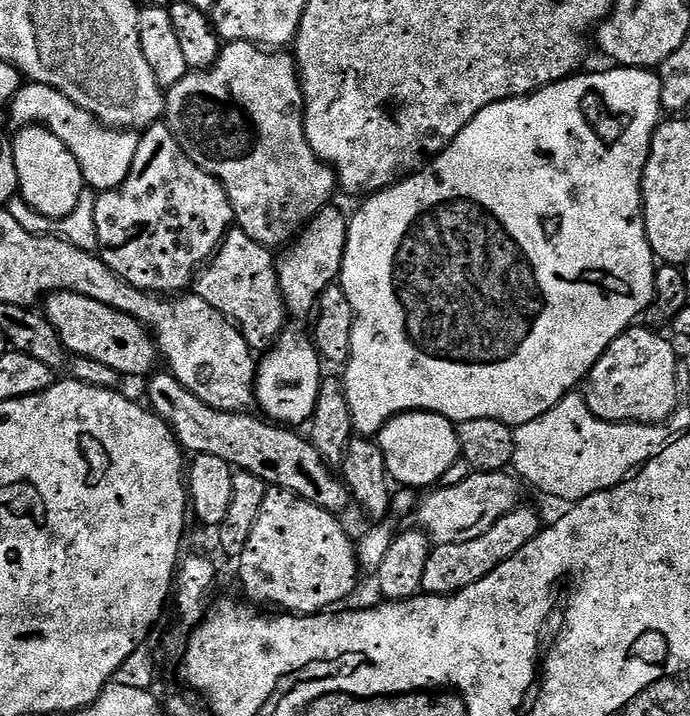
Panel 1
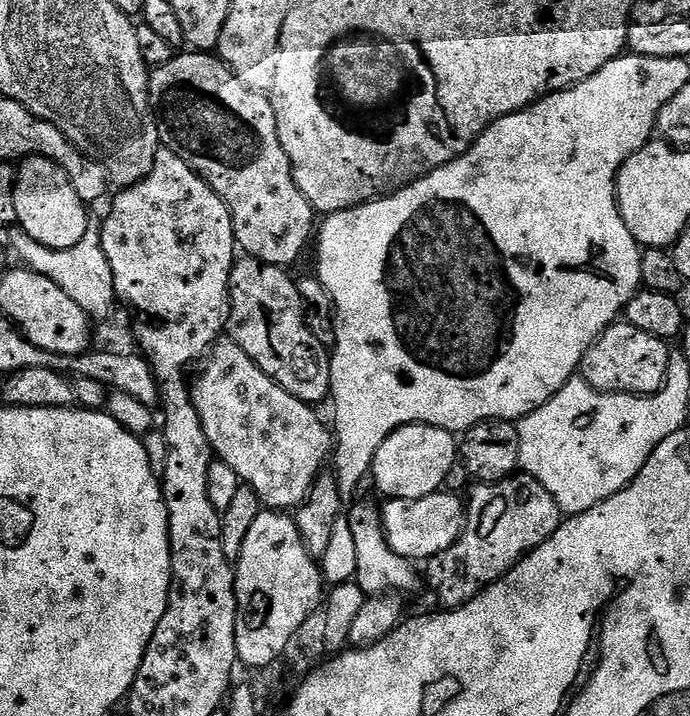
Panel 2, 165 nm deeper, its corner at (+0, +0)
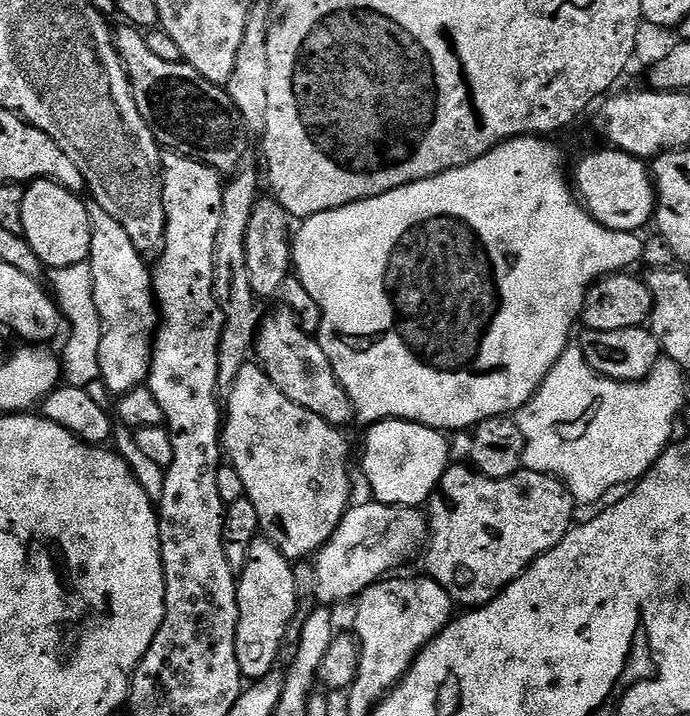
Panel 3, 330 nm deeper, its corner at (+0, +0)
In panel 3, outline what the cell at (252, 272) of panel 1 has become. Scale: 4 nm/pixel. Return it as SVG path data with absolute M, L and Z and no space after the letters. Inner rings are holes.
M277 306L269 316L267 313L261 319L255 333L254 356L270 382L274 382L290 402L318 414L318 418L331 424L353 423L352 400L338 382L319 339L305 334L288 308Z

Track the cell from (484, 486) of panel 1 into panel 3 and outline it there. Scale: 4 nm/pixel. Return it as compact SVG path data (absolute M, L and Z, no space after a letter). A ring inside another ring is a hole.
M367 502L349 507L338 530L316 553L317 598L324 606L335 606L339 600L355 601L360 593L395 573L407 560L421 555L430 535L428 521L420 508L404 508L400 504Z

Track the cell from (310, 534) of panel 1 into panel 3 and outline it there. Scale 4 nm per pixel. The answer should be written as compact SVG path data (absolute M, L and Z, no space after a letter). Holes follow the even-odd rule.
M258 538L250 546L244 571L236 585L238 598L238 630L236 653L241 677L254 682L277 667L280 648L285 647L286 628L296 610L293 561L287 560L267 538Z

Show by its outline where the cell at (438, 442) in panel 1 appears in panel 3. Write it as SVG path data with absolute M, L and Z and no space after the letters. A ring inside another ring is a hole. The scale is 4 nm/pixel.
M379 420L377 424L367 429L368 437L364 440L364 480L372 491L371 499L377 504L400 504L404 508L420 508L431 497L432 493L440 487L440 479L444 472L450 467L449 459L449 437L438 428L428 428L425 424L416 424L412 420Z

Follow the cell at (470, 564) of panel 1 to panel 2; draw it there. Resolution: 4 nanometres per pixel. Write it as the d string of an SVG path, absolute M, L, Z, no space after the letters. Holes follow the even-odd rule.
M513 474L507 480L500 480L496 484L485 484L483 482L475 485L469 496L466 496L466 515L464 518L464 531L460 533L460 539L453 542L442 554L432 557L427 561L428 576L426 572L426 584L432 587L432 592L441 600L445 609L459 608L468 600L472 600L483 588L489 588L495 580L500 580L510 571L516 563L520 561L528 552L534 551L538 546L542 546L542 542L546 542L546 538L550 538L557 532L562 523L562 513L558 502L554 502L554 498L550 498L550 493L546 491L546 486L542 486L542 482L538 482L534 477L527 474Z

